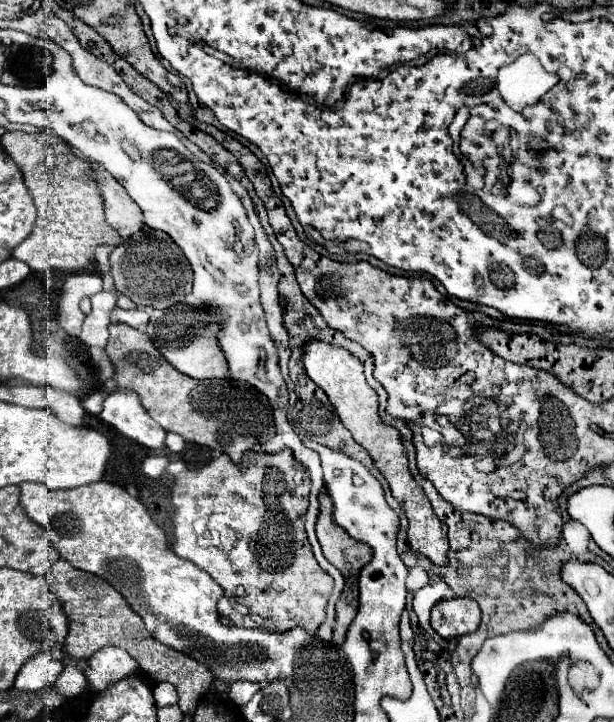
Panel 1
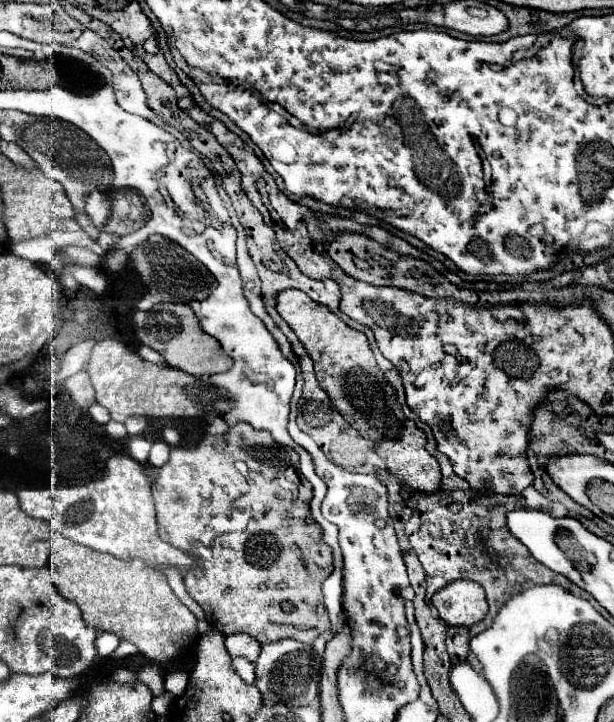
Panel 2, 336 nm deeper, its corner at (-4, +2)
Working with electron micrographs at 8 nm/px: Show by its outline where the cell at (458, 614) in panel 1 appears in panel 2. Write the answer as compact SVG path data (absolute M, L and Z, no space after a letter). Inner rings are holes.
M452 581L432 597L432 605L438 609L440 619L446 625L474 625L484 619L488 603L484 591L474 581Z

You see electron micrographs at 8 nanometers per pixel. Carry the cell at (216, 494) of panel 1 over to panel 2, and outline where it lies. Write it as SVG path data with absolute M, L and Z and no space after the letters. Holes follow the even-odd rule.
M236 423L224 435L206 435L194 449L174 447L170 451L168 463L164 467L160 467L158 477L152 483L152 493L154 493L154 501L156 501L156 511L158 511L158 533L160 533L160 537L166 543L182 549L192 559L192 567L188 567L184 571L186 591L202 607L208 623L214 625L220 633L224 633L224 635L248 633L258 643L268 643L268 641L294 637L294 639L310 645L320 633L330 629L328 611L324 607L322 583L332 571L332 551L322 539L322 527L318 527L318 523L310 515L308 505L310 505L310 499L312 499L312 487L304 479L300 479L298 469L296 469L296 453L292 449L278 445L272 439L272 435L266 433L266 431L256 431L248 423ZM282 603L292 603L292 611L284 611Z

